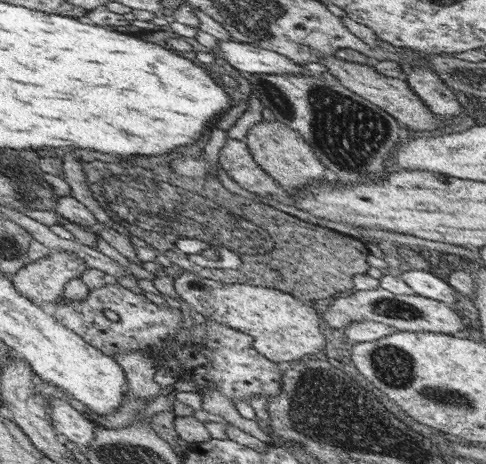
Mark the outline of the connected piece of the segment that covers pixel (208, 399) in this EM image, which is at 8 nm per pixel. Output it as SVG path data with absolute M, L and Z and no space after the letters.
M201 390L202 408L210 414L220 414L230 424L242 429L251 435L259 434L259 425L256 420L246 419L238 413L235 404L230 398L218 390Z

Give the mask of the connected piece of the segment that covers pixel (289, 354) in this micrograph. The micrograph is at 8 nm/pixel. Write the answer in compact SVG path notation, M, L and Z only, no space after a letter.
M182 274L175 282L176 292L197 310L198 317L216 320L218 325L249 335L255 350L271 362L286 367L307 359L307 355L324 352L326 332L320 329L317 310L304 300L274 288L200 280L194 274Z

